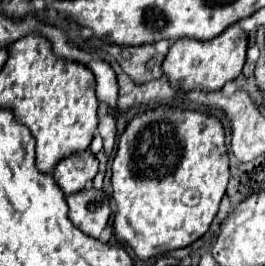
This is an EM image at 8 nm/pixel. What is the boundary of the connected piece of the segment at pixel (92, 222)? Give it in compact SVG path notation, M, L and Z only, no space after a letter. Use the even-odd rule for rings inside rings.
M85 189L67 199L69 219L89 237L99 237L111 217L109 201L97 189Z

